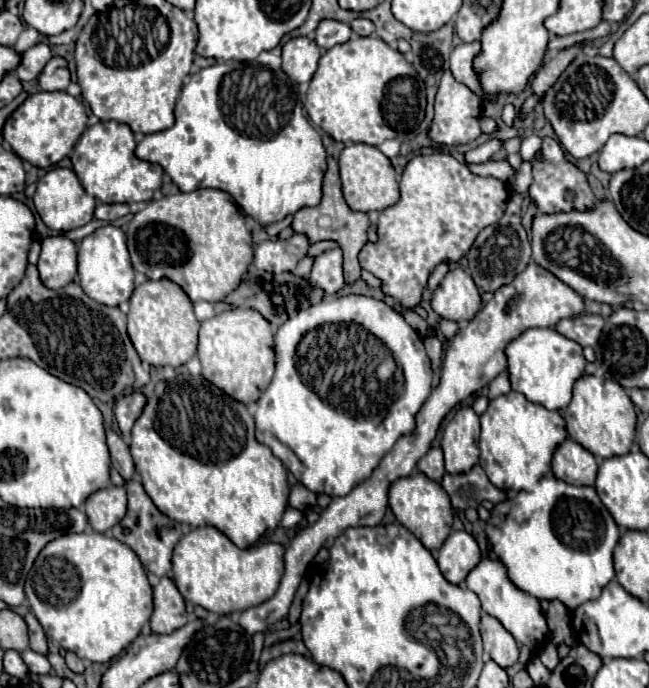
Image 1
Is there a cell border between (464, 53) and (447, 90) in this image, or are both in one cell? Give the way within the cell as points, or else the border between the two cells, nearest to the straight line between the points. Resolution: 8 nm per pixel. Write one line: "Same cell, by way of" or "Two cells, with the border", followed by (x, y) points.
Two cells, with the border (449, 70), (451, 70), (456, 81), (466, 85), (468, 89), (472, 90), (472, 93), (475, 93), (483, 101)

